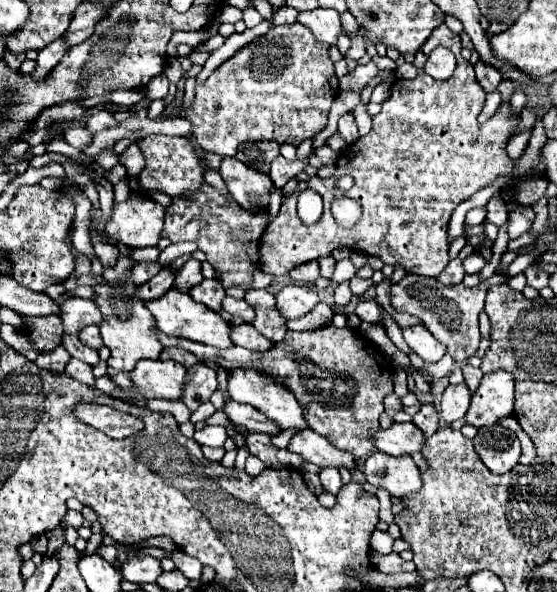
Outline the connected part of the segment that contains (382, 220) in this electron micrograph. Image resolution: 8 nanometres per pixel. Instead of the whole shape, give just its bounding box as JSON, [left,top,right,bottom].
[260,24,520,278]

